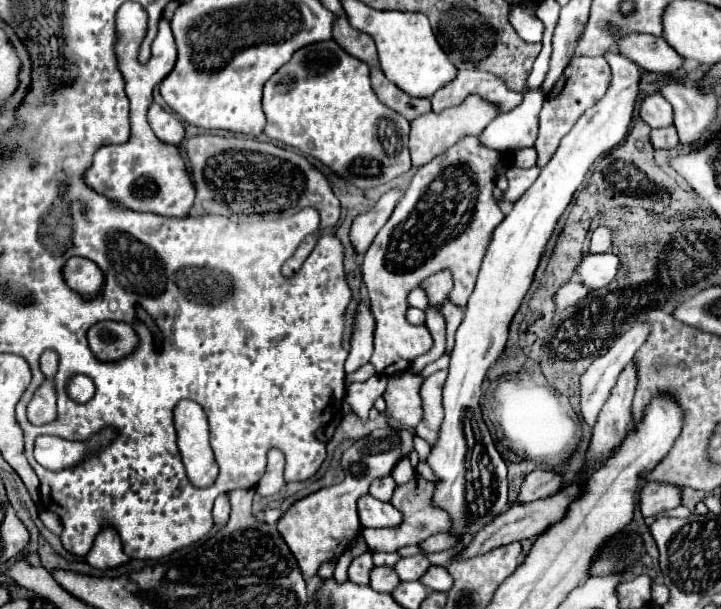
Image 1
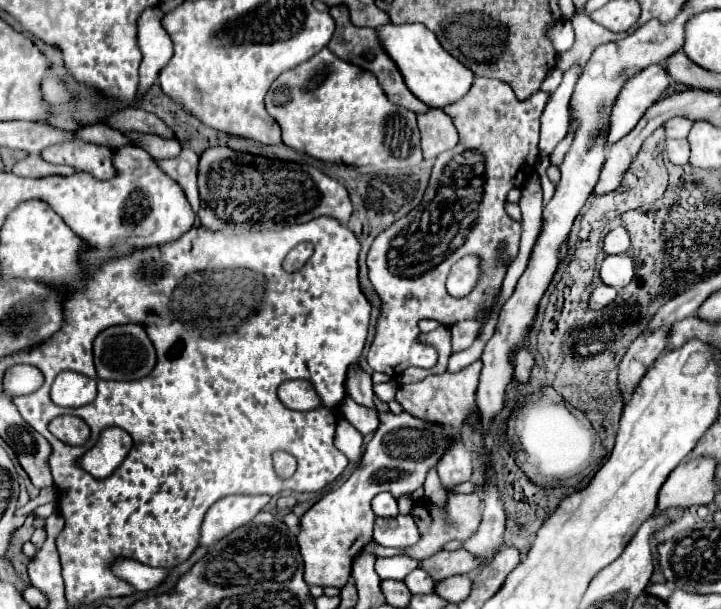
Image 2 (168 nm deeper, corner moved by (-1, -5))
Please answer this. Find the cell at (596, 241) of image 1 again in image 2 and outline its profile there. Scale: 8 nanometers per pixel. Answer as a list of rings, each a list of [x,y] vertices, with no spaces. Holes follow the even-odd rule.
[[[616,226],[604,238],[604,252],[606,254],[624,254],[630,248],[630,236],[624,226]]]

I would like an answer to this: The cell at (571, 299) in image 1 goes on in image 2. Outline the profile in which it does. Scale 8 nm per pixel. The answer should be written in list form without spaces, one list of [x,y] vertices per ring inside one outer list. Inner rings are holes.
[[[606,284],[596,286],[592,296],[590,296],[590,308],[592,310],[602,310],[604,306],[608,306],[608,304],[612,304],[616,300],[616,294],[618,294],[616,288],[610,288]]]

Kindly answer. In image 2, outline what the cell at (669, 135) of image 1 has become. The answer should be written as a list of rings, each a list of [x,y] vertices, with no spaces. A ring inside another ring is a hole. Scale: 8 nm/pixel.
[[[666,140],[666,152],[672,164],[688,164],[690,160],[688,140]]]

